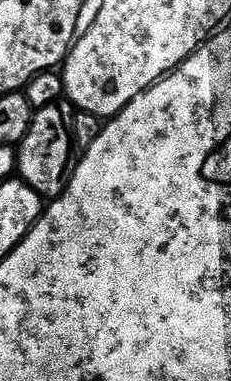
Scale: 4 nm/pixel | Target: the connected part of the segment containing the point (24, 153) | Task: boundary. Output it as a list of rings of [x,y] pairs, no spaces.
[[[66,99],[49,103],[49,107],[41,107],[34,110],[29,123],[29,131],[25,135],[25,139],[20,141],[17,146],[19,155],[18,176],[29,187],[33,187],[33,191],[37,191],[39,196],[44,199],[60,197],[71,179],[71,171],[77,160],[77,150],[73,139],[73,119],[76,112],[75,106]]]

